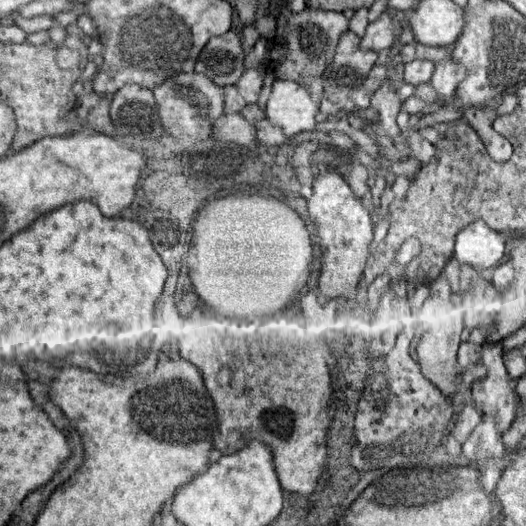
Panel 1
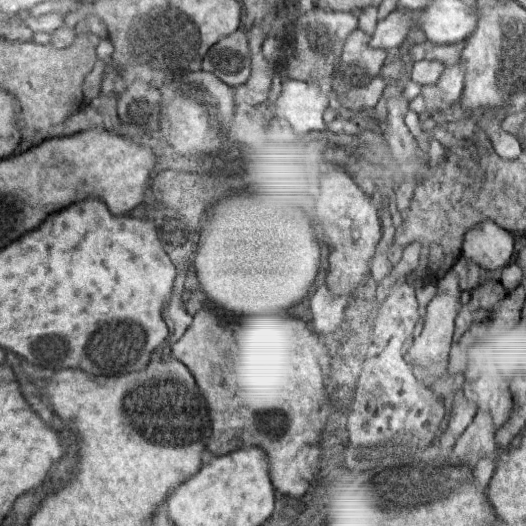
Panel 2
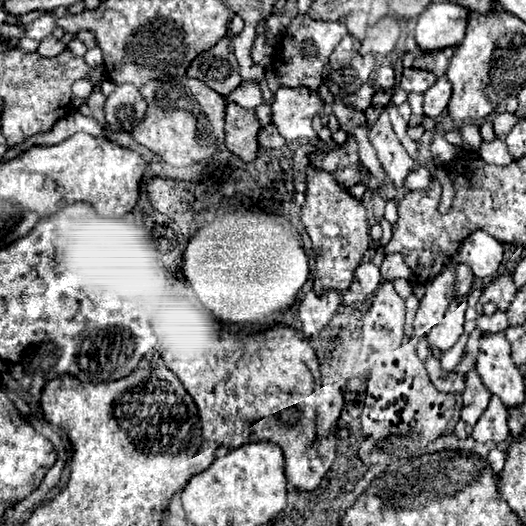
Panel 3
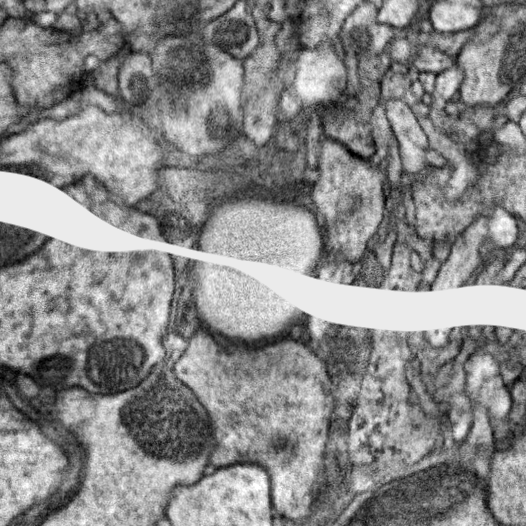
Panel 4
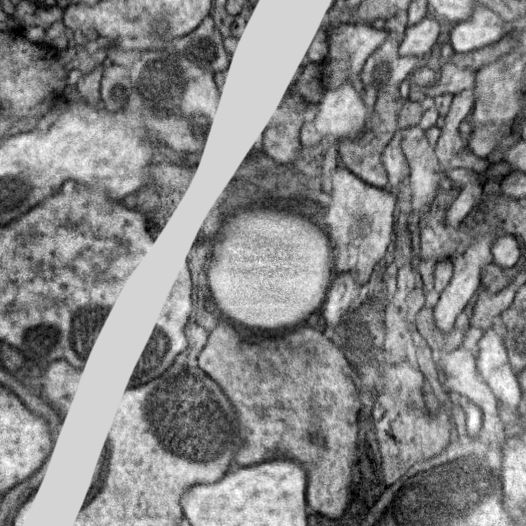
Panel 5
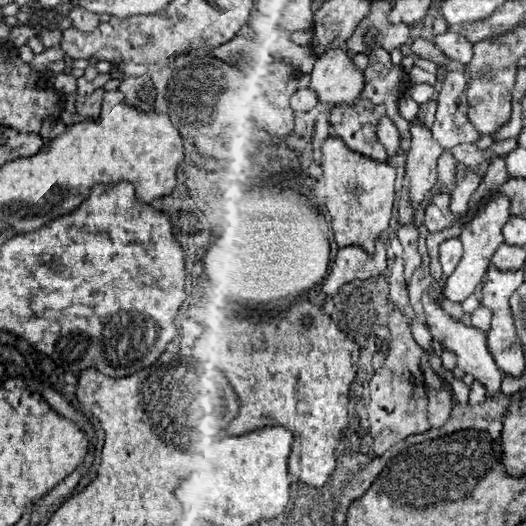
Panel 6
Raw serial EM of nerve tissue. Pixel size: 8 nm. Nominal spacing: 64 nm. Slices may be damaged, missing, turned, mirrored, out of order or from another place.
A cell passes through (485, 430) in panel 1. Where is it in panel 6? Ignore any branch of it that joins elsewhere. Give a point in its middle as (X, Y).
(470, 343)

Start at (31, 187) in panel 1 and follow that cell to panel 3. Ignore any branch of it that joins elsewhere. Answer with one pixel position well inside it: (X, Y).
(5, 202)

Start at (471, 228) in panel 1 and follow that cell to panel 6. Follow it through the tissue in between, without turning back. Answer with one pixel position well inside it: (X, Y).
(518, 231)

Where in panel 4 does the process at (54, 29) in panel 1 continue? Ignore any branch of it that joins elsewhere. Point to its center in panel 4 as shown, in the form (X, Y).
(71, 24)

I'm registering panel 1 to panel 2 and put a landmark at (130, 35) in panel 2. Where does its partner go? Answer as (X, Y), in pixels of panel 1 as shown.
(122, 36)

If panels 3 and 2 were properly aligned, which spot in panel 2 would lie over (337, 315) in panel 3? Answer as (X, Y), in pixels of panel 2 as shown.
(349, 308)

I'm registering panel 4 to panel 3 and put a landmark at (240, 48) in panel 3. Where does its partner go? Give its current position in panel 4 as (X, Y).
(257, 10)

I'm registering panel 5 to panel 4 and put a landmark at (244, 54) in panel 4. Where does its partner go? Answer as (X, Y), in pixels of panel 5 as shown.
(213, 70)

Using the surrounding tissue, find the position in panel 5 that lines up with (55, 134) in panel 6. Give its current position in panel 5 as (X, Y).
(56, 109)

